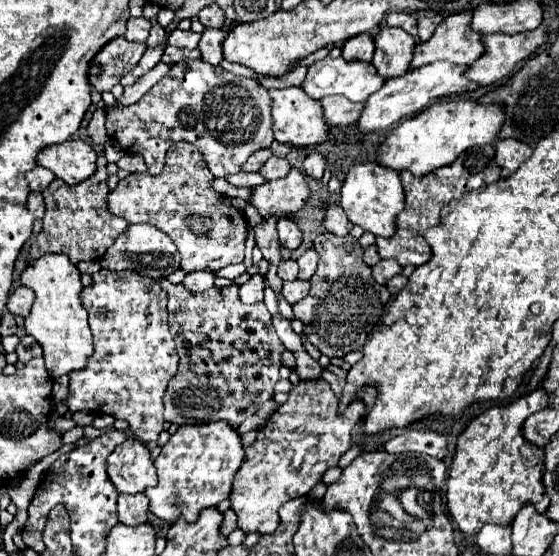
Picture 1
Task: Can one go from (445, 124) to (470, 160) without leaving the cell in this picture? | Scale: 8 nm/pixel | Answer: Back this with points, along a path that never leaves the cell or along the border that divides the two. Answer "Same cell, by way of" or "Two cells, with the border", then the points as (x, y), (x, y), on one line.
Two cells, with the border (399, 173), (402, 170), (409, 170), (414, 176), (425, 176), (442, 166), (452, 164), (468, 148), (495, 143)

